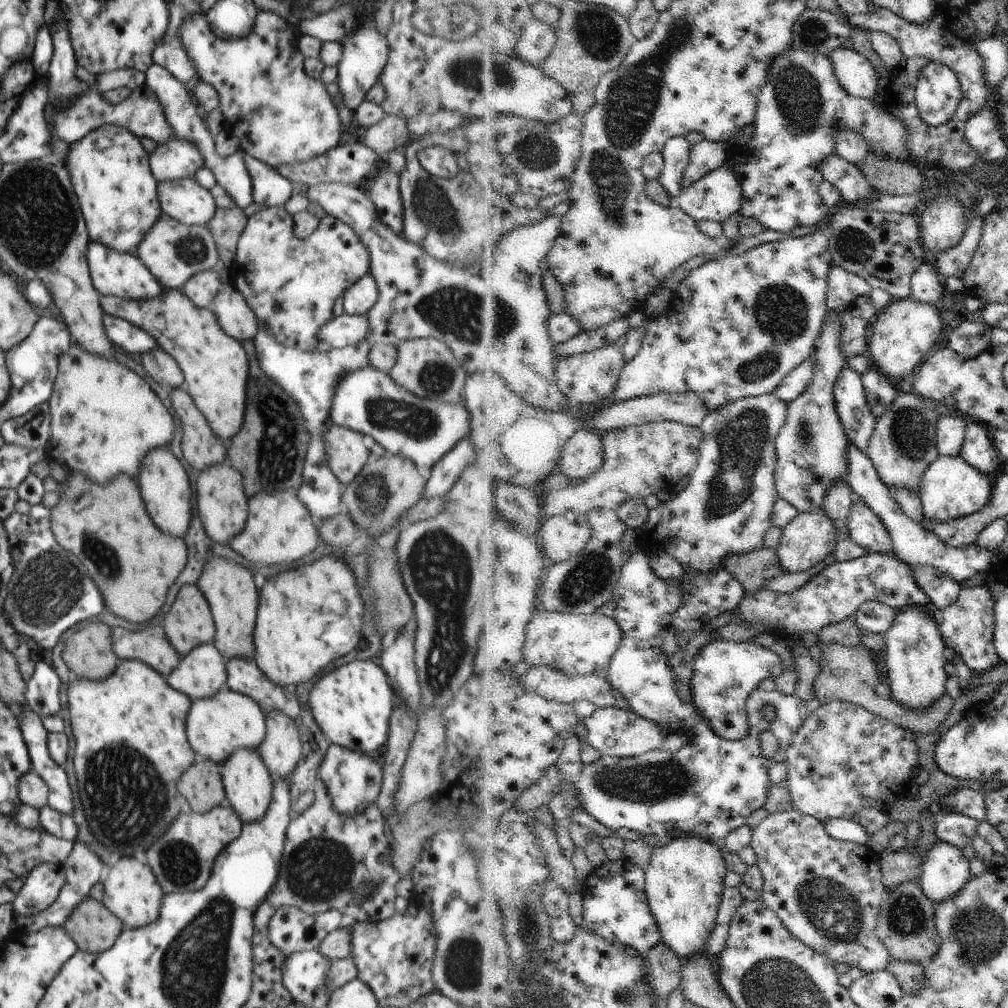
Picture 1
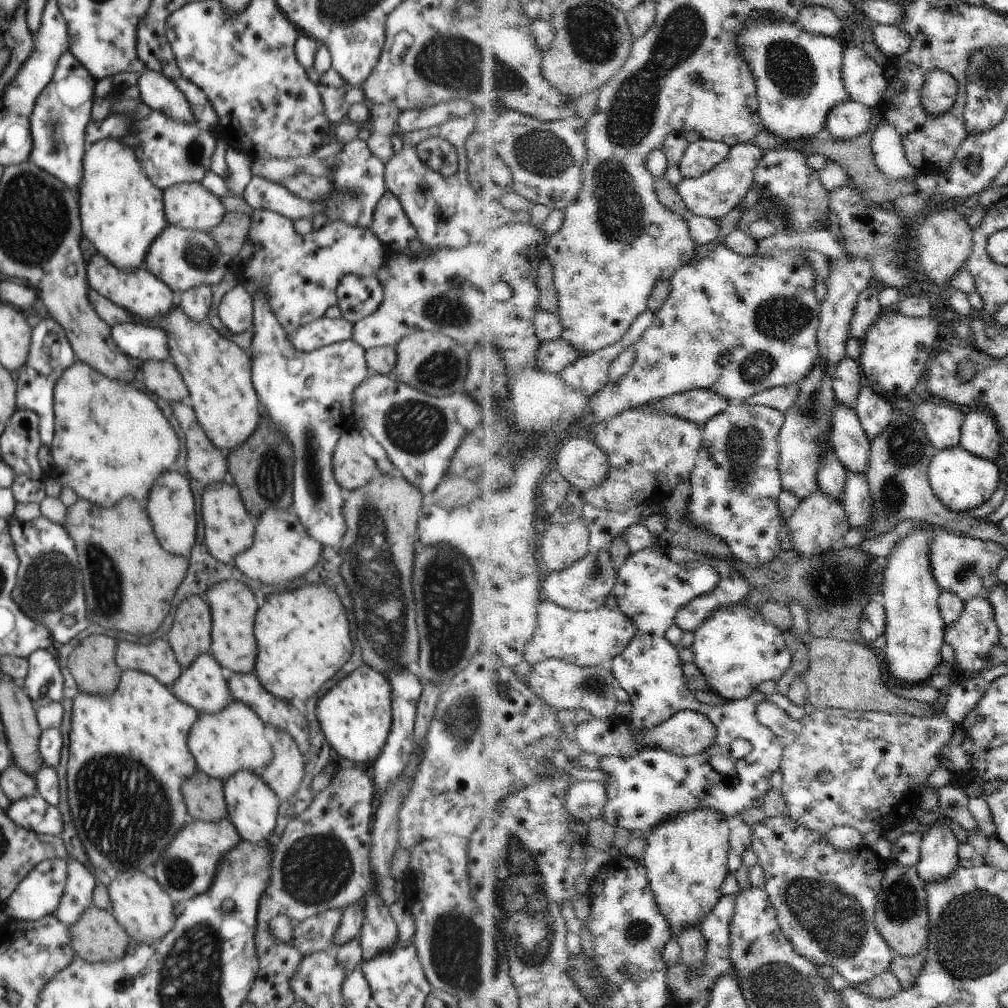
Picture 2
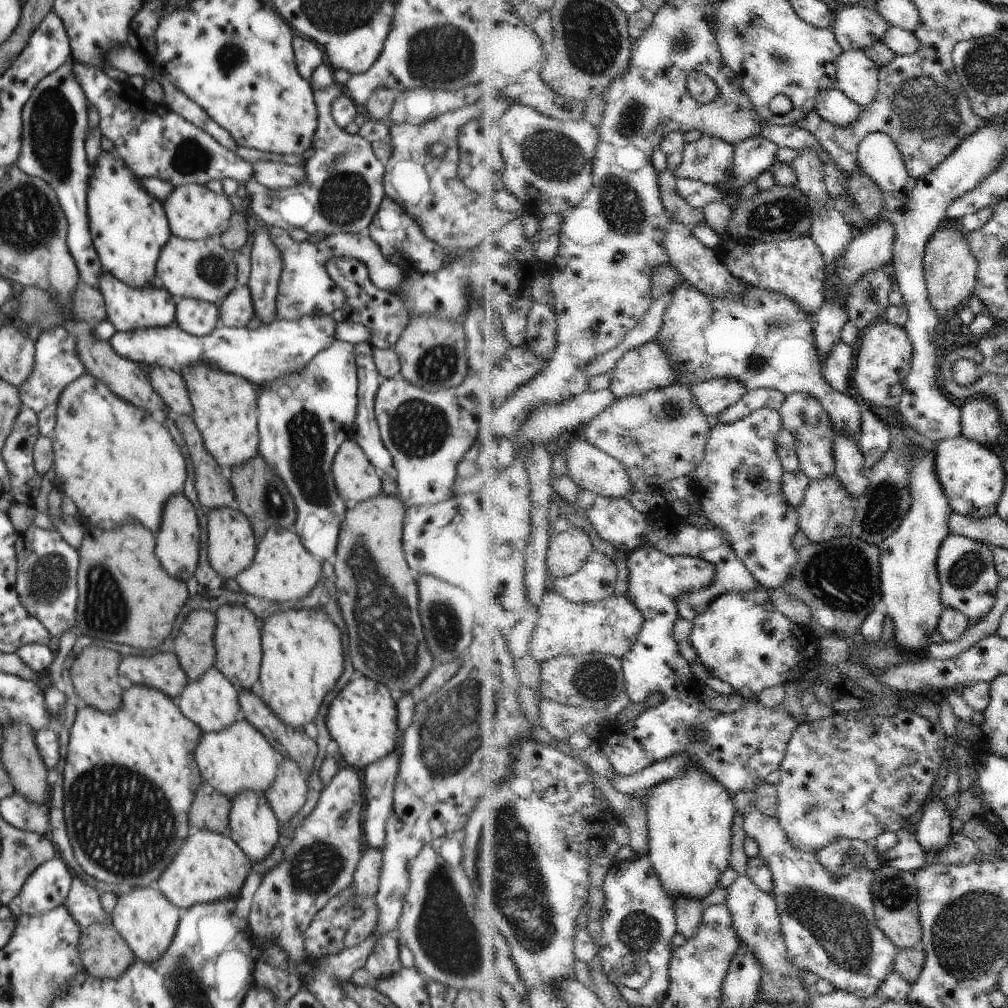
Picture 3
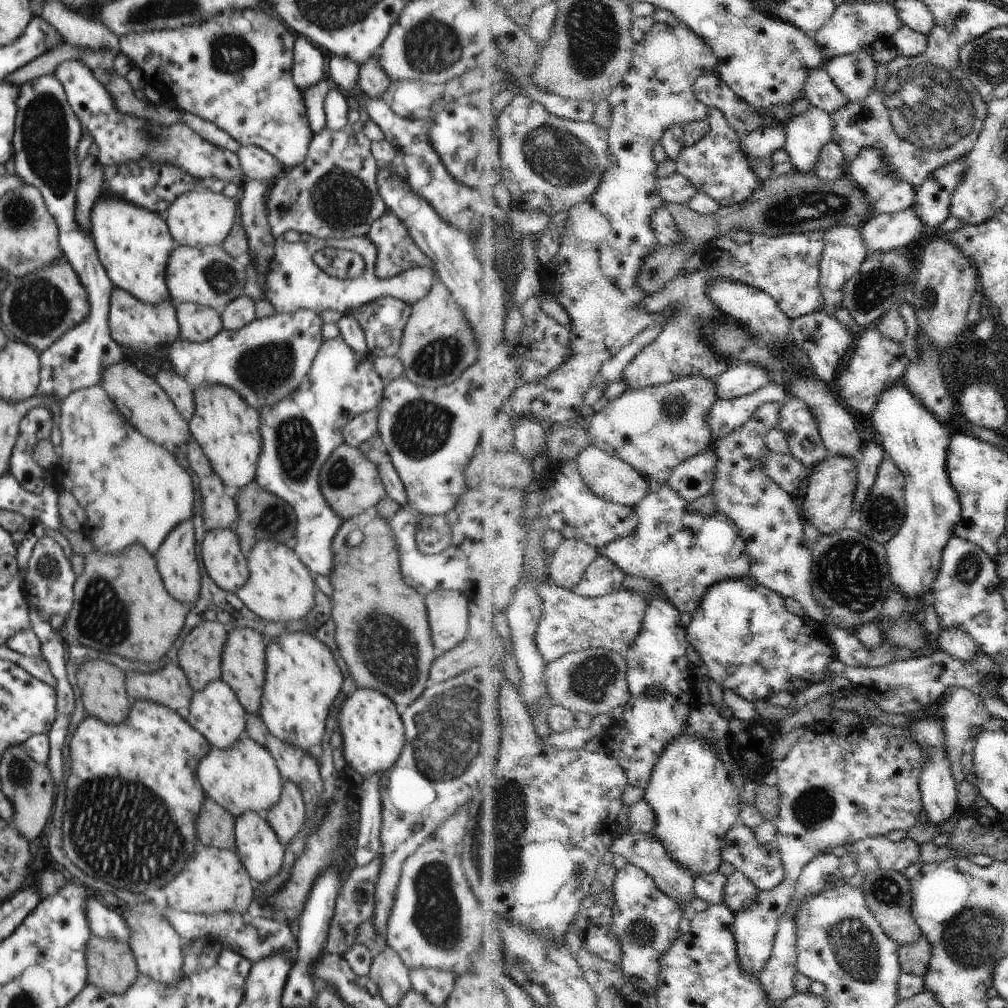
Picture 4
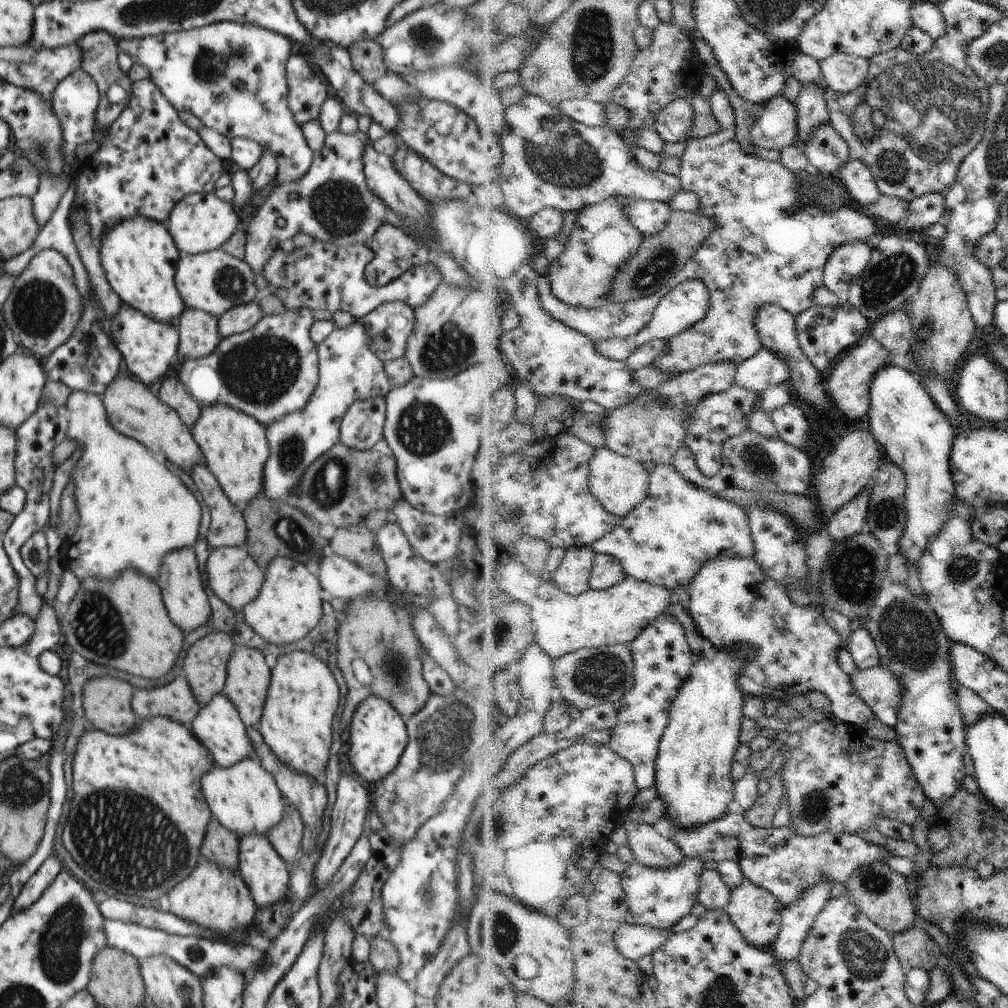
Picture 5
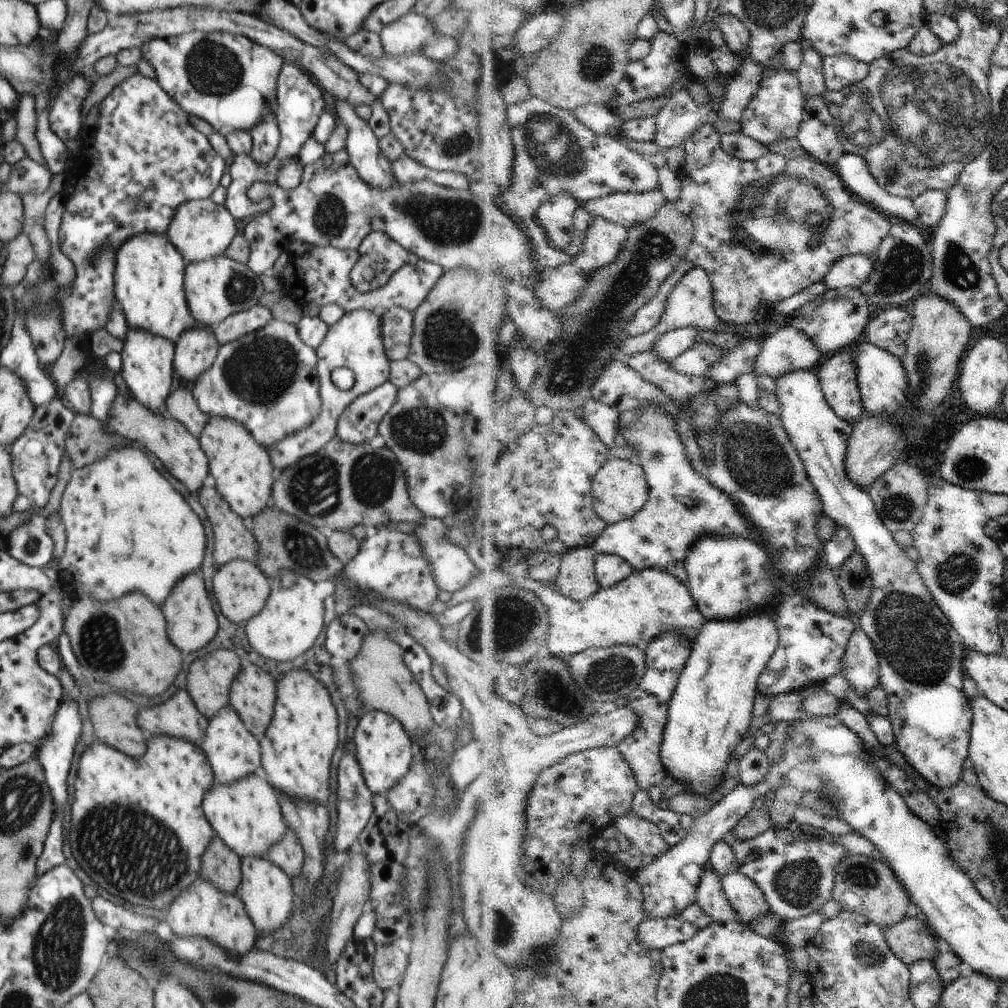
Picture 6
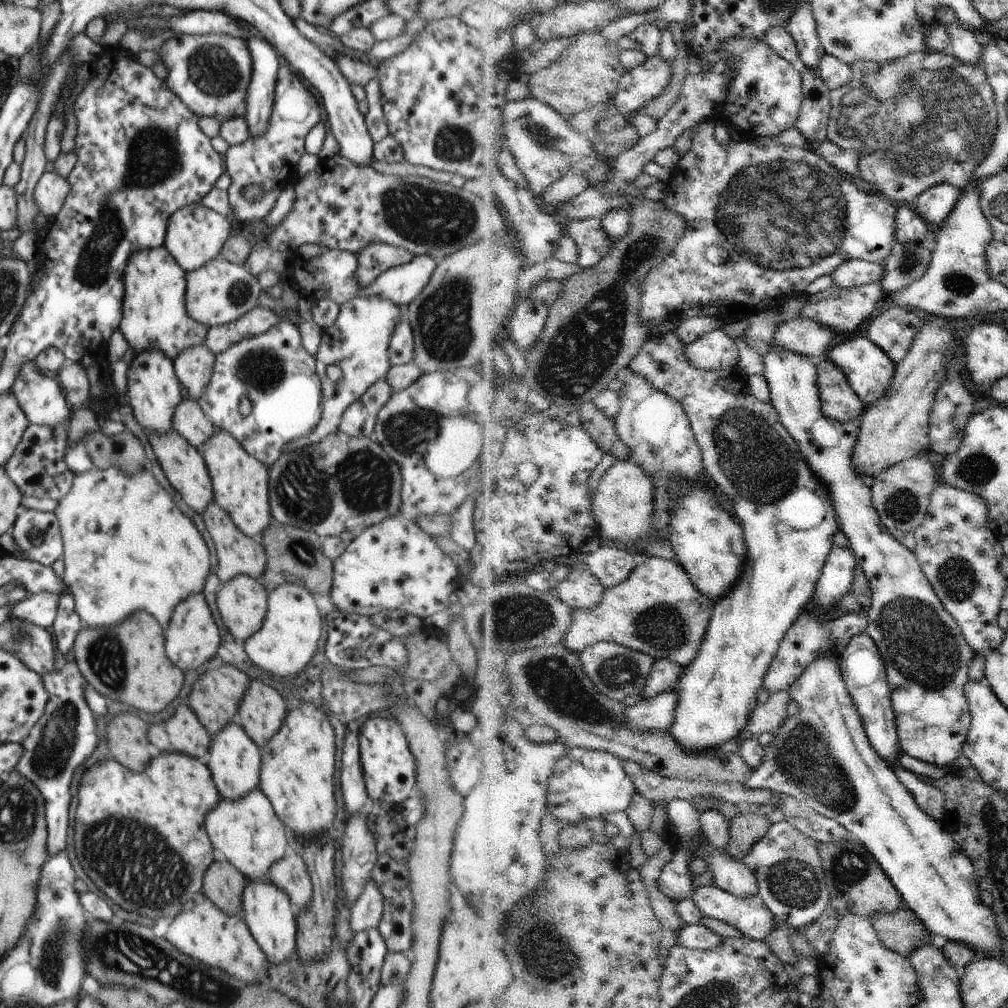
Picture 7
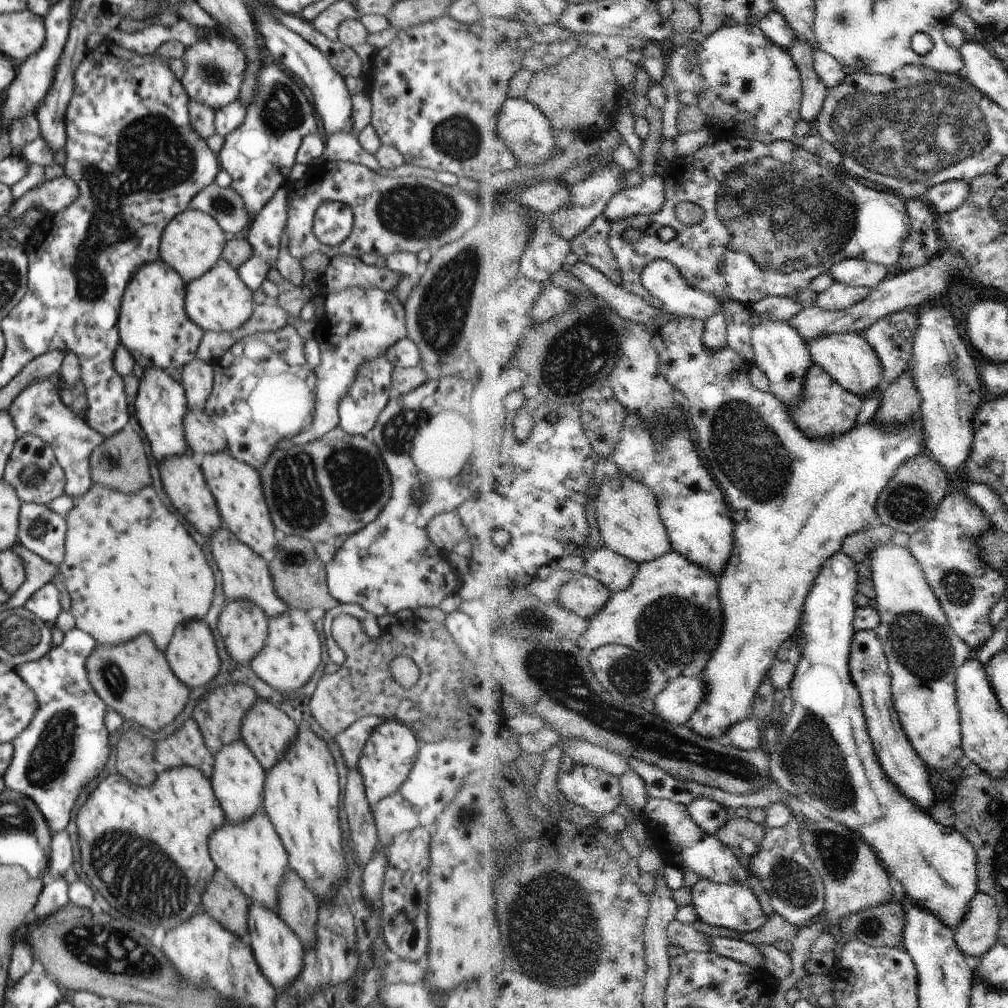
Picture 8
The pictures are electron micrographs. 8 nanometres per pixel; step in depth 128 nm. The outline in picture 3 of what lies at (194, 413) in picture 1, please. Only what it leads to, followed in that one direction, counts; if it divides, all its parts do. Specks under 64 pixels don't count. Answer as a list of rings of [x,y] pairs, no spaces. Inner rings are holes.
[[[180,415],[175,419],[196,472],[198,501],[208,510],[236,506],[230,478],[204,447],[202,434],[196,428],[192,416]]]

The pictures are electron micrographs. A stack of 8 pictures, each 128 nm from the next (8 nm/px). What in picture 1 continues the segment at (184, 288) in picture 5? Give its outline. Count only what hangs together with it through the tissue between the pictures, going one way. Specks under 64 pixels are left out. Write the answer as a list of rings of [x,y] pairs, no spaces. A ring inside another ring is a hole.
[[[163,215],[150,228],[150,232],[146,232],[135,254],[158,283],[170,290],[182,290],[186,282],[198,272],[212,272],[221,265],[212,234],[206,226],[186,226]]]

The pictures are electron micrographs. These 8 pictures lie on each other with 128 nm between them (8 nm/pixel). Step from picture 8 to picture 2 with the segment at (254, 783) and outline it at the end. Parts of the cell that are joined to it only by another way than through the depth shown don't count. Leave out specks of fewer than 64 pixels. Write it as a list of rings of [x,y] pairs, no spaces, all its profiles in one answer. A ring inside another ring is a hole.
[[[211,652],[200,654],[170,687],[171,694],[198,714],[216,714],[232,704],[228,674]]]

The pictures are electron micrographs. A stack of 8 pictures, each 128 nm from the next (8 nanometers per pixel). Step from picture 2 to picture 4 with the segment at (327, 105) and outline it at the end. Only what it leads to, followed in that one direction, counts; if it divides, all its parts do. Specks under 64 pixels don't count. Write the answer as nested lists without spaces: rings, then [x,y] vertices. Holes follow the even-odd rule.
[[[350,125],[339,131],[324,127],[312,137],[306,158],[298,166],[280,174],[266,197],[265,211],[274,238],[287,230],[307,232],[313,240],[366,236],[372,223],[387,211],[377,185],[379,166],[372,153],[372,142],[363,132],[356,134]]]

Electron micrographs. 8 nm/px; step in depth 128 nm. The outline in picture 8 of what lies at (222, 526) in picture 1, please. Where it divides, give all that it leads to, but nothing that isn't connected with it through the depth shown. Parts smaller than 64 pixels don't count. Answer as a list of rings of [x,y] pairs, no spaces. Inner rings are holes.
[[[227,599],[219,614],[218,630],[222,635],[228,654],[240,664],[248,665],[249,660],[263,649],[269,631],[269,620],[263,608],[250,599]]]

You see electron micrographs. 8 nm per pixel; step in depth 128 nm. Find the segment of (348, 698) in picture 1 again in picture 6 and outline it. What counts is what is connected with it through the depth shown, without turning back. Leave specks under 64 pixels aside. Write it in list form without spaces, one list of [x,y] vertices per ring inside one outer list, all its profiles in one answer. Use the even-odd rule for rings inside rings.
[[[365,709],[359,715],[354,732],[354,744],[355,759],[359,764],[365,785],[373,795],[385,794],[408,772],[415,751],[414,742],[396,717],[376,709]]]

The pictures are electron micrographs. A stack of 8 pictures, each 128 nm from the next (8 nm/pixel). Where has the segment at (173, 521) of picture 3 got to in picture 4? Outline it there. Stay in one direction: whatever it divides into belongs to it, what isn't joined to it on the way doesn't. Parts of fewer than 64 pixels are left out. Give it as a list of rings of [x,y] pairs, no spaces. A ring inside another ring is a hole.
[[[187,518],[166,536],[158,550],[158,572],[166,590],[178,600],[194,602],[200,590],[200,560],[196,556],[196,534]]]

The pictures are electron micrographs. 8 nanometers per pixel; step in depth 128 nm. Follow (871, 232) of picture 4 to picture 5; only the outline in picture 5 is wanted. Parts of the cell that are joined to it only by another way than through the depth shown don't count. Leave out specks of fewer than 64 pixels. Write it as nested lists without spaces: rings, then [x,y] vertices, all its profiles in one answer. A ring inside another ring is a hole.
[[[930,193],[911,201],[911,209],[907,221],[900,224],[884,223],[881,236],[898,232],[908,236],[919,236],[936,224],[945,212],[945,200],[942,194]]]

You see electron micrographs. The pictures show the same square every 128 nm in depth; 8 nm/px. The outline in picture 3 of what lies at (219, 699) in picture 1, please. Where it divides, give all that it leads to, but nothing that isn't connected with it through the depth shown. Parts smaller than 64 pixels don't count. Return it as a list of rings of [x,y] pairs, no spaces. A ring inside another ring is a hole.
[[[241,717],[236,724],[220,732],[204,732],[196,746],[195,760],[203,782],[230,799],[246,790],[265,796],[270,784],[274,784],[283,756],[270,746],[260,731]]]

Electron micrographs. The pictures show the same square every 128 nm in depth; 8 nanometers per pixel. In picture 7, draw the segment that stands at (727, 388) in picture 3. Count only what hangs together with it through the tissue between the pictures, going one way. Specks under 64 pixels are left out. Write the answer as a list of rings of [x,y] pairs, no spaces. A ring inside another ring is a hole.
[[[800,317],[782,324],[776,333],[774,344],[814,359],[824,359],[828,354],[827,344],[834,342],[837,332],[834,326],[831,329],[817,320]]]

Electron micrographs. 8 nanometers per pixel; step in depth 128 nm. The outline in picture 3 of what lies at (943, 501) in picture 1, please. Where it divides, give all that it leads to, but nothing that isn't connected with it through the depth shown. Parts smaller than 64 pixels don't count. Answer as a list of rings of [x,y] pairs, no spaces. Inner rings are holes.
[[[962,434],[957,438],[943,441],[936,448],[936,468],[938,474],[938,482],[942,484],[946,498],[950,500],[950,508],[957,511],[962,516],[970,516],[972,520],[982,520],[982,518],[990,518],[997,512],[997,504],[1000,502],[1002,493],[1006,484],[1006,475],[1002,467],[1002,461],[991,448],[982,446],[974,440],[964,438]]]

